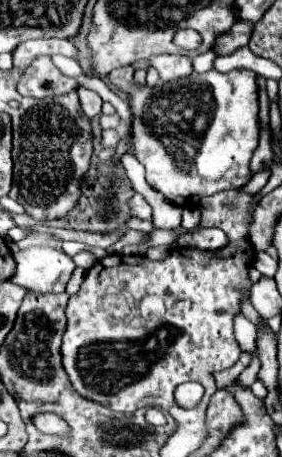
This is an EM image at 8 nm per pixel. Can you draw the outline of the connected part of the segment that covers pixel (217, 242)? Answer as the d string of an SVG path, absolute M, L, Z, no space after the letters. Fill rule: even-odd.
M208 228L206 231L206 250L216 250L226 246L228 243L228 237L221 229Z

